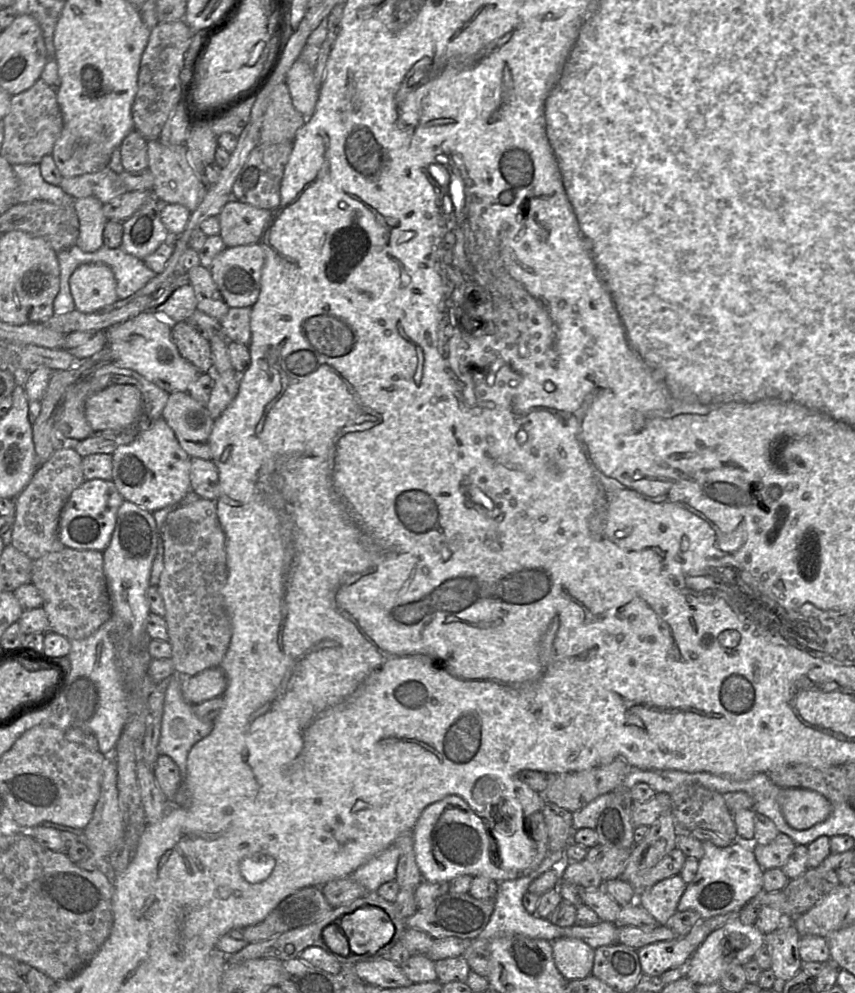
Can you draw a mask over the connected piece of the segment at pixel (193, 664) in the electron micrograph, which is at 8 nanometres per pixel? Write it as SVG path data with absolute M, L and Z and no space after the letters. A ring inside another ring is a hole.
M199 498L193 503L190 503L185 506L178 506L173 511L171 511L165 519L163 527L160 532L160 537L163 540L164 544L164 569L160 576L160 581L157 586L159 594L162 596L165 606L165 616L168 627L168 642L172 648L171 661L175 668L175 673L184 676L194 676L201 673L202 671L210 668L218 668L228 650L231 636L232 636L232 627L230 618L227 614L226 608L224 606L222 590L227 581L227 555L226 555L226 537L225 533L220 525L220 522L217 517L216 504L215 501Z

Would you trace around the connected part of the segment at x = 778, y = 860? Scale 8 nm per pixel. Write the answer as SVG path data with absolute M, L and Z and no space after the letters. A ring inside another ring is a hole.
M779 833L769 844L752 844L753 853L764 869L782 868L791 856L796 843L787 835Z

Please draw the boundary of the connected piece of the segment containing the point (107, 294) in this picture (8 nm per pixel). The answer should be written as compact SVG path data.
M103 263L80 265L72 273L69 285L75 309L83 313L99 311L119 299L114 273Z

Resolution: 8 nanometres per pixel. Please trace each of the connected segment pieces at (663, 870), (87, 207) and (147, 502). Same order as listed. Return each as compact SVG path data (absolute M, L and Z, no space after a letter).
M673 849L665 855L655 866L645 870L642 876L635 876L630 879L631 886L639 896L655 883L679 875L687 857L680 849Z
M94 196L75 200L79 219L78 247L84 252L95 252L104 246L103 232L108 221L103 203Z
M163 417L153 426L140 433L131 443L118 446L112 454L113 478L117 490L124 500L130 501L152 514L162 508L178 504L191 490L191 457L180 446L173 430Z

